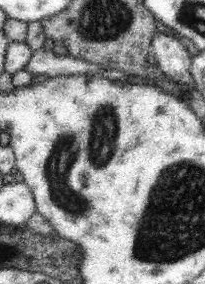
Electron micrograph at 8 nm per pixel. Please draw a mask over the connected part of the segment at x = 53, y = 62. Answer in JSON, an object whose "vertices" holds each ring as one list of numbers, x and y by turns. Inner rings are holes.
{"vertices":[[39,49,32,51,29,60,24,64,24,70,32,74,33,77,43,74,47,78,55,76,71,76,72,74,85,75,95,73,103,69,98,64,85,62,80,58,73,58,67,55,53,55,51,50,43,51]]}

